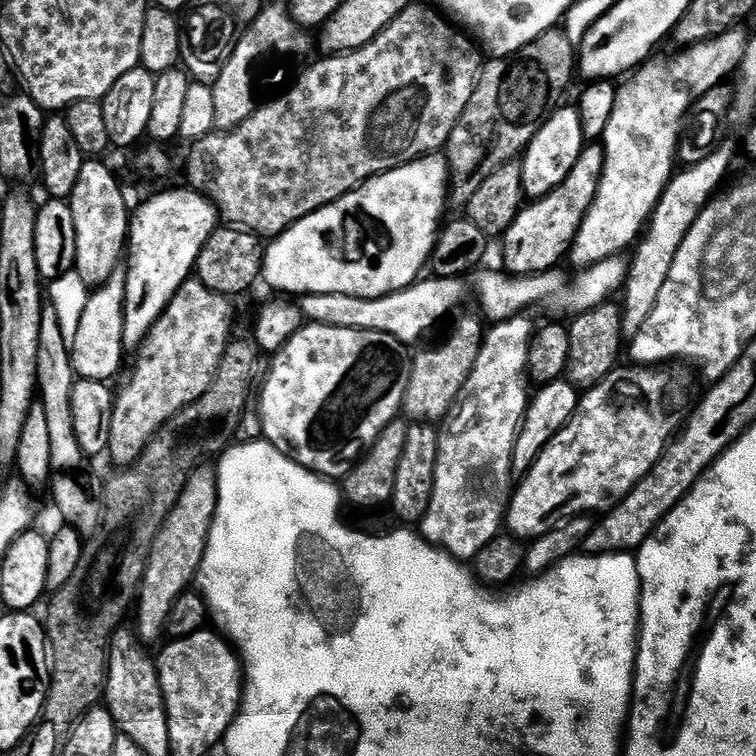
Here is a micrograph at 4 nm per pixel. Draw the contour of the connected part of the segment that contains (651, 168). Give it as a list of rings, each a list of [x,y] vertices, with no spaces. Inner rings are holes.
[[[737,26],[713,40],[704,40],[695,49],[683,51],[686,53],[674,64],[658,65],[656,88],[621,87],[617,91],[614,114],[610,114],[602,137],[604,169],[598,194],[570,249],[570,260],[578,269],[619,257],[641,239],[665,186],[674,175],[672,163],[675,165],[678,160],[676,146],[684,115],[706,90],[714,90],[714,86],[725,83],[727,76],[739,69],[750,39],[744,30]]]

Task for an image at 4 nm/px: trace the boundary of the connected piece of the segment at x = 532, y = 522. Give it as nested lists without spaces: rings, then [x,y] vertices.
[[[652,366],[624,367],[617,367],[606,379],[591,385],[581,395],[571,422],[553,436],[521,479],[525,480],[515,485],[512,503],[508,506],[506,528],[517,540],[531,542],[539,536],[550,534],[577,516],[588,516],[592,512],[603,514],[609,508],[616,507],[660,461],[661,454],[685,423],[690,403],[688,404],[688,388],[682,377],[671,376],[664,372],[668,370],[657,370]]]

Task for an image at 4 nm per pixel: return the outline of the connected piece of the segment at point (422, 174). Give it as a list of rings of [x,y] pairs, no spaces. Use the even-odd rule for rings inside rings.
[[[440,154],[421,156],[419,160],[404,164],[401,168],[370,178],[350,194],[302,218],[275,237],[266,248],[263,283],[277,288],[280,291],[277,293],[291,294],[296,298],[318,294],[382,298],[386,294],[409,288],[421,279],[423,272],[420,271],[432,259],[432,248],[445,219],[444,208],[446,209],[449,187],[448,162]]]

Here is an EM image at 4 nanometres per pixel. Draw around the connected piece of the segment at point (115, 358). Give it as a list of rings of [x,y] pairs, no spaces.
[[[121,264],[104,284],[89,295],[78,334],[72,341],[72,366],[79,379],[107,383],[119,372],[126,351],[124,338],[127,286],[128,268]]]

